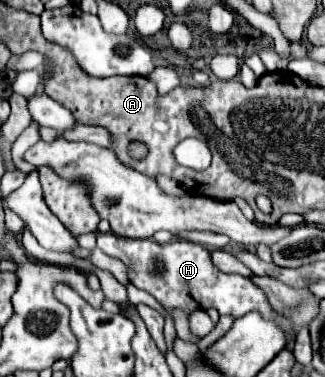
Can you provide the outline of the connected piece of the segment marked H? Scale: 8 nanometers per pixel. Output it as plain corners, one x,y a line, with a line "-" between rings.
94,231
94,235
98,239
96,245
106,255
116,257
128,265
132,285
148,291
152,297
156,297
160,305
168,309
180,307
186,313
196,311
196,307
204,307
204,309
216,307
218,313
226,313
234,317
242,317
248,311
260,311
266,319
276,319
282,323
282,327
288,331
286,347
288,349
294,347
292,323
286,317
276,315
272,307
268,307
264,293
258,287
252,287
252,283
248,283
246,277
236,273
222,273
220,269
216,269
210,261
210,253
202,245
182,239
174,239
166,245
158,245
154,239
126,239
114,233
100,233
100,231

